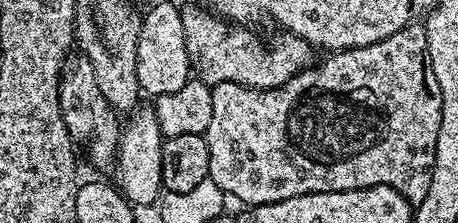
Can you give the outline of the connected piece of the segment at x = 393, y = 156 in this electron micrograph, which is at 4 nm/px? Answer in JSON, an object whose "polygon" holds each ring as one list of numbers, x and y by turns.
{"polygon":[[415,22,406,28,396,30,396,34,372,46,346,48,342,52,330,52,327,57,327,60,319,62,318,68,317,64,303,68,279,88,245,88,234,82,220,82,211,87,212,122,208,122,208,130,204,134,210,155,208,179,216,182,216,186,220,186,220,190,227,197,235,196,236,199,243,200,243,205,246,206,271,204,313,192,343,192,357,188,371,188,381,184,396,190,412,206,424,202,424,194,428,194,428,182,432,182,436,134,440,131,440,85,436,83,436,74,432,74,425,27]]}

